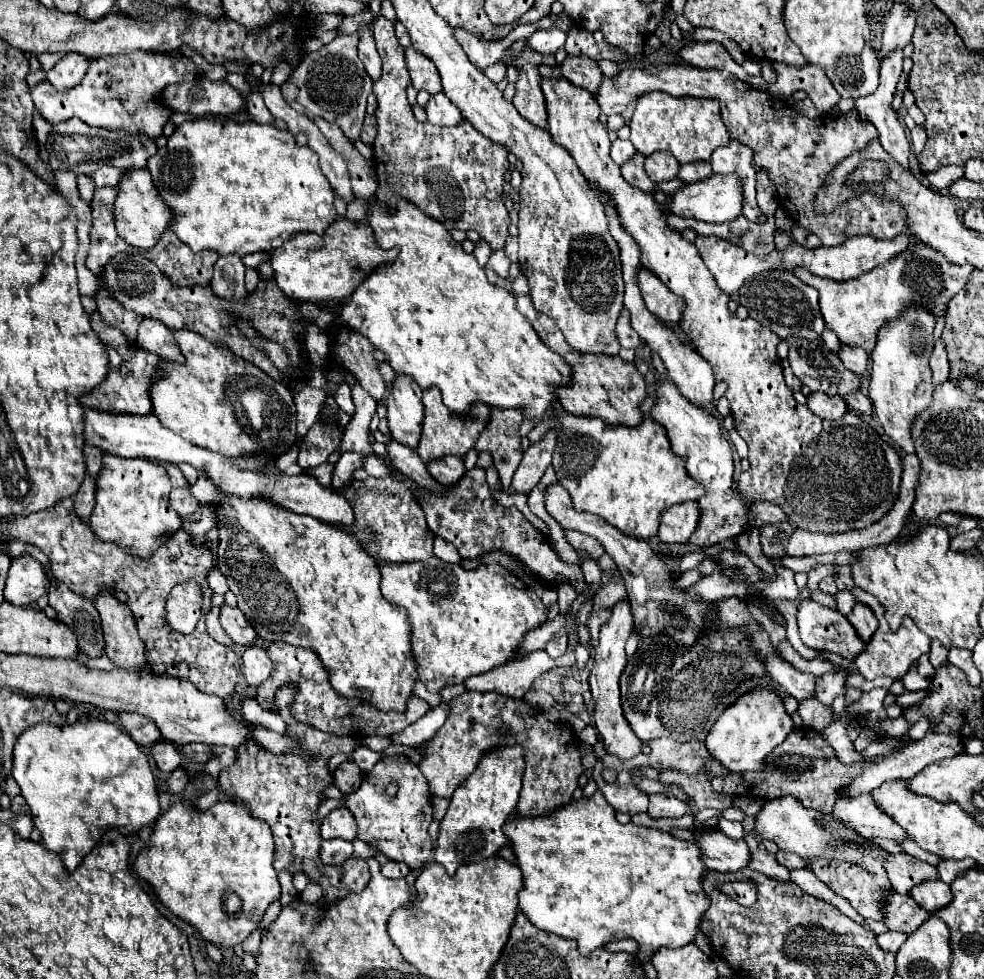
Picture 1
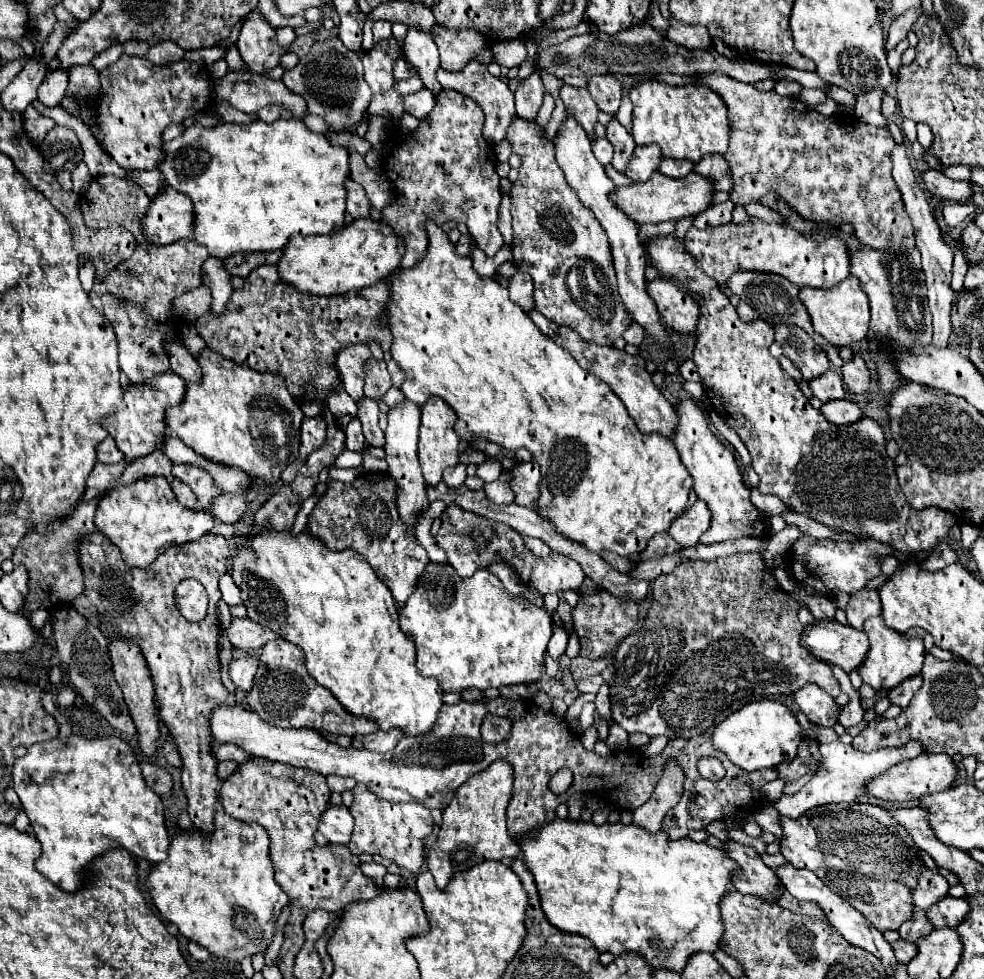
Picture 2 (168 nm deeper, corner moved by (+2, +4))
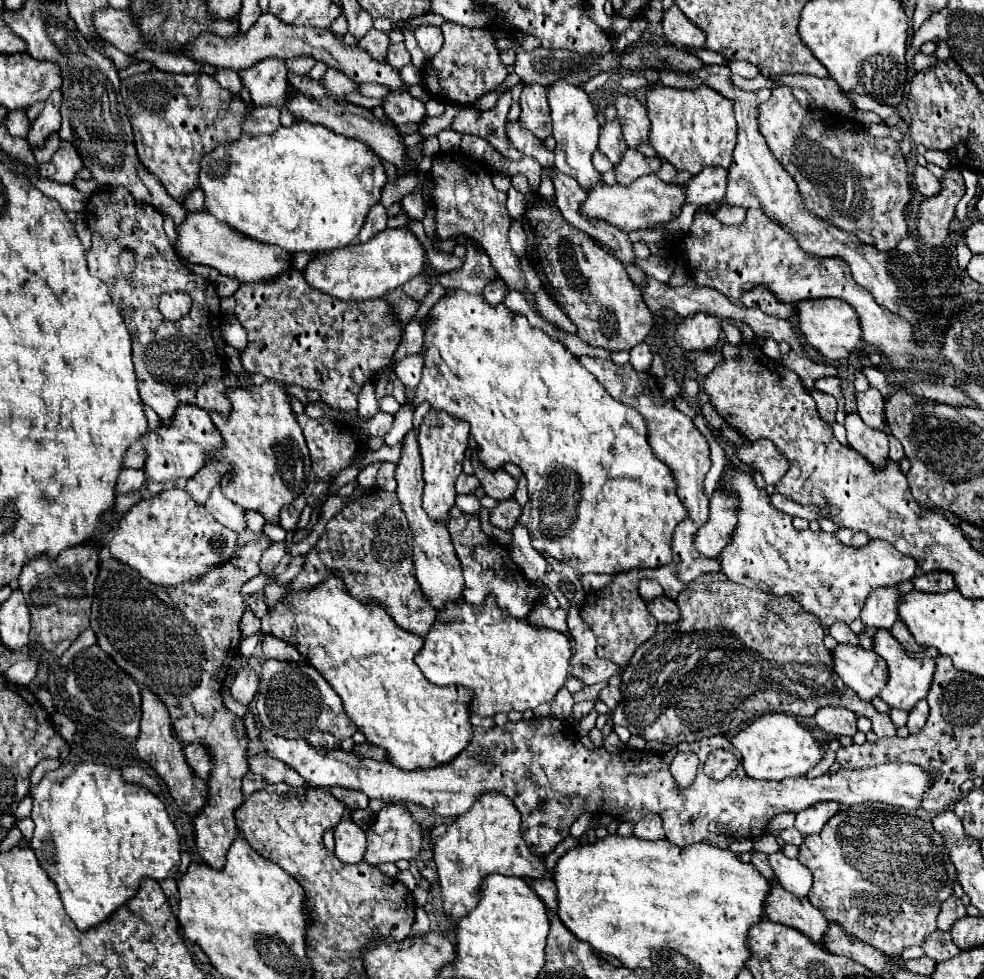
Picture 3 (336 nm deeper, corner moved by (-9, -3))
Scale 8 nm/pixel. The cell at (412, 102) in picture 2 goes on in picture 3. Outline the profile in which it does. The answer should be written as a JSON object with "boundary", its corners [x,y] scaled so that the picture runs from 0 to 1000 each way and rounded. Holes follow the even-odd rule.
{"boundary":[[[400,94],[390,102],[392,118],[402,127],[427,127],[433,121],[433,108],[415,94]]]}

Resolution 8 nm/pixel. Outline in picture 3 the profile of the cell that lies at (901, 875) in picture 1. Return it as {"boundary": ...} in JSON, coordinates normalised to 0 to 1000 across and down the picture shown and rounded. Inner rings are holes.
{"boundary":[[[967,913],[967,915],[965,915],[963,919],[959,919],[957,925],[955,925],[955,934],[953,934],[953,938],[951,938],[953,948],[955,948],[955,950],[963,950],[963,948],[965,948],[974,938],[978,938],[978,936],[982,936],[982,927],[980,927],[978,919]]]}

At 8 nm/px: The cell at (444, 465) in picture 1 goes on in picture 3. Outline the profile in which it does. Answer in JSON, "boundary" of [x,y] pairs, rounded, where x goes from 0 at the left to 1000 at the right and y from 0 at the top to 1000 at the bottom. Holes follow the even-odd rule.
{"boundary":[[[467,484],[463,490],[463,503],[465,505],[480,505],[484,503],[484,498],[488,496],[484,486],[476,486],[476,484]]]}

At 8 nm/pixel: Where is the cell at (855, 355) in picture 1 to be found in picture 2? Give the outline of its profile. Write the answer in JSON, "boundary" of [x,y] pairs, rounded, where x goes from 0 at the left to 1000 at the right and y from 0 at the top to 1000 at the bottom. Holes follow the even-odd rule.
{"boundary":[[[869,363],[869,367],[865,371],[859,371],[855,375],[855,383],[857,383],[857,391],[861,393],[861,397],[869,403],[877,403],[883,401],[883,389],[885,389],[885,381],[879,373],[879,369]]]}

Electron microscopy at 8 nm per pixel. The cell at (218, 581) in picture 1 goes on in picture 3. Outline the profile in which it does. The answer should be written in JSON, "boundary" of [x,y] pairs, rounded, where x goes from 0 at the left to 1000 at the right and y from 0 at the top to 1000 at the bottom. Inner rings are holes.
{"boundary":[[[258,607],[250,609],[250,613],[248,613],[248,619],[250,619],[250,623],[258,625],[262,631],[266,631],[266,629],[272,625],[272,621],[270,621],[268,613],[266,613],[264,609],[258,609]]]}

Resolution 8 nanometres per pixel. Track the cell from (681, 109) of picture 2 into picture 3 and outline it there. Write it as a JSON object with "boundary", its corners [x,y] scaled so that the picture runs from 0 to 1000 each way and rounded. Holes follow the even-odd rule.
{"boundary":[[[665,86],[657,94],[657,112],[661,123],[661,147],[667,157],[679,163],[689,176],[699,174],[701,178],[709,178],[717,170],[734,170],[740,172],[744,168],[744,153],[748,149],[748,123],[744,104],[734,96],[722,92],[720,88],[711,88],[707,92],[689,92],[675,86]]]}

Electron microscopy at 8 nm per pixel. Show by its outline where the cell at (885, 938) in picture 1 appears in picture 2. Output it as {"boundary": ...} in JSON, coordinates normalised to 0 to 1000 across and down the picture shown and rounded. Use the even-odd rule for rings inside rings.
{"boundary":[[[912,961],[912,963],[908,963],[905,965],[908,967],[908,971],[910,971],[910,978],[916,982],[916,984],[924,984],[928,978],[930,978],[930,973],[932,973],[932,965],[930,963],[924,963],[924,961]]]}

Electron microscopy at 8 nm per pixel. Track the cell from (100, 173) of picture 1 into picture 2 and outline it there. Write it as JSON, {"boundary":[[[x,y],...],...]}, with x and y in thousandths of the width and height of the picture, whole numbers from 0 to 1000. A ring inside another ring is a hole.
{"boundary":[[[155,173],[155,175],[131,175],[131,181],[135,187],[139,187],[151,199],[151,203],[162,199],[162,193],[166,193],[170,189],[166,185],[166,179],[160,173]]]}

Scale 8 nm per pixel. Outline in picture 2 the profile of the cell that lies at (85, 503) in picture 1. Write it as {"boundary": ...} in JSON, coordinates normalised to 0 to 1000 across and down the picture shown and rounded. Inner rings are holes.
{"boundary":[[[127,471],[117,473],[117,475],[99,473],[99,475],[95,477],[90,489],[88,489],[88,499],[86,499],[84,512],[92,512],[92,510],[97,510],[99,506],[103,506],[105,502],[113,499],[113,497],[121,491],[121,487],[123,487],[127,475],[129,475]]]}

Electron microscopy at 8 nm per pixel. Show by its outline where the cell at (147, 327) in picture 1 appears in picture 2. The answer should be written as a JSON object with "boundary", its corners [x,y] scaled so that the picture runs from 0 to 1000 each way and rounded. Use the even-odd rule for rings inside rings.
{"boundary":[[[170,348],[168,356],[172,361],[172,369],[174,369],[174,379],[176,381],[186,385],[188,389],[204,389],[202,371],[194,365],[194,361],[186,352],[182,352],[178,348]]]}

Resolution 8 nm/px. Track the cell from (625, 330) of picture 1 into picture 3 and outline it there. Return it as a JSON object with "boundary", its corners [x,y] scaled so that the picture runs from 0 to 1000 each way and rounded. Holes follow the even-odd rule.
{"boundary":[[[650,349],[642,355],[640,360],[640,372],[650,378],[650,380],[659,380],[661,378],[661,370],[663,370],[663,355],[659,349]]]}

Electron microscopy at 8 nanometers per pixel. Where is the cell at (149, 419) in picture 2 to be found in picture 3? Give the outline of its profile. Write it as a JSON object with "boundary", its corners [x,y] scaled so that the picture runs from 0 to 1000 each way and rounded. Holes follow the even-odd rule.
{"boundary":[[[181,413],[177,421],[175,433],[163,433],[159,439],[150,439],[142,445],[142,451],[148,462],[146,484],[150,490],[169,492],[179,488],[193,488],[205,476],[209,476],[209,462],[213,458],[222,458],[226,454],[226,445],[222,445],[211,421],[201,413]]]}

